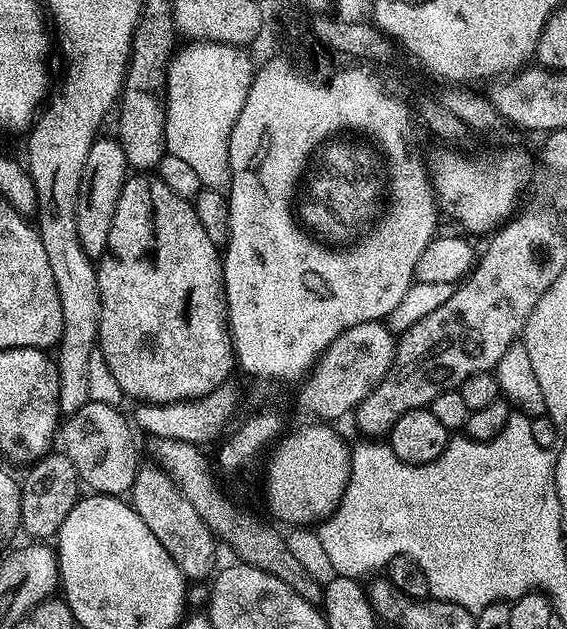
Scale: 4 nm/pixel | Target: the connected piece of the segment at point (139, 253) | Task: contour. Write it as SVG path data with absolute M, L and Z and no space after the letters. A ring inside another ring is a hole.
M132 175L122 187L122 195L118 199L118 207L114 211L114 223L110 223L110 239L108 249L99 258L96 270L102 311L100 312L100 335L98 351L106 359L114 379L118 379L118 387L122 387L125 398L136 403L150 405L169 405L175 401L195 401L198 397L210 395L220 385L229 380L232 365L237 364L234 342L228 322L228 303L224 297L224 262L221 250L206 235L206 227L202 227L202 219L198 219L196 206L191 200L180 198L156 175Z

